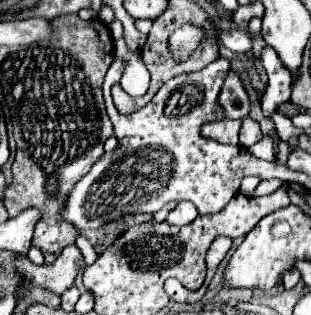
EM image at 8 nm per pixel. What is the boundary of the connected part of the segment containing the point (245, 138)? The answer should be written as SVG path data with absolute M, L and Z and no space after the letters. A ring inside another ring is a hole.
M245 117L243 119L243 125L241 125L241 133L239 133L239 145L243 147L251 147L255 145L259 139L263 137L261 129L259 129L259 123L251 117Z

